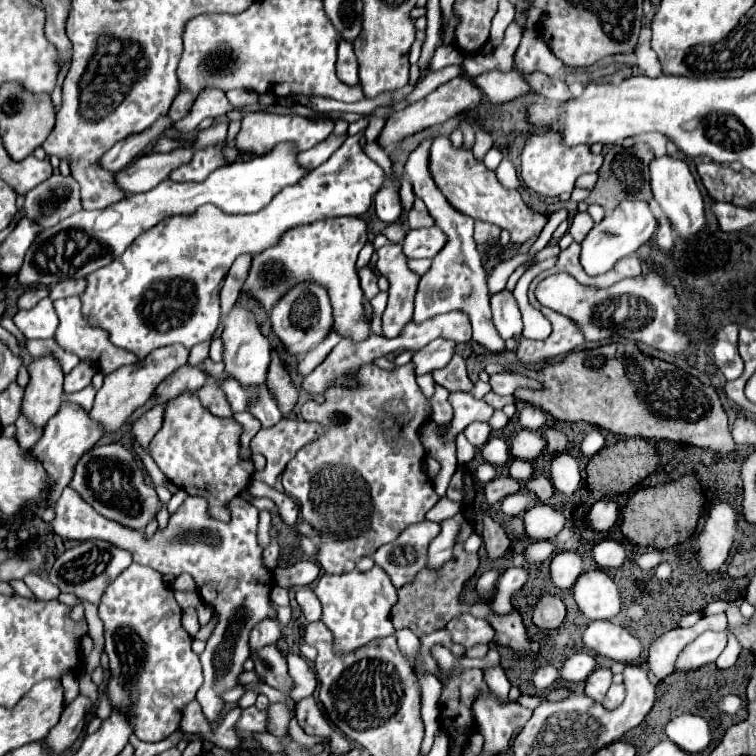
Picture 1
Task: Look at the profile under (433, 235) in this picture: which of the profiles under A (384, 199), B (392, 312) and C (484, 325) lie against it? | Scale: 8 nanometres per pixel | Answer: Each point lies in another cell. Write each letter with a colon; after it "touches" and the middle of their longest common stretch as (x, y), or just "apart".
A: apart
B: touches (403, 252)
C: touches (446, 240)

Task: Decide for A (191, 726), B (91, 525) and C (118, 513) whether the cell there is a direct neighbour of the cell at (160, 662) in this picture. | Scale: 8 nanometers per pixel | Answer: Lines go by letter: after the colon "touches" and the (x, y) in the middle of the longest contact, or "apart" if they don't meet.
A: touches (182, 711)
B: touches (202, 675)
C: apart

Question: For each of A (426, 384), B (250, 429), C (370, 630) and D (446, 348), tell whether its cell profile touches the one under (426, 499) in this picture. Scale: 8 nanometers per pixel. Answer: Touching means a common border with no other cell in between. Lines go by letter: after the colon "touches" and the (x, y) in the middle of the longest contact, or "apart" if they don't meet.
A: touches (420, 388)
B: apart
C: touches (337, 574)
D: touches (413, 369)

